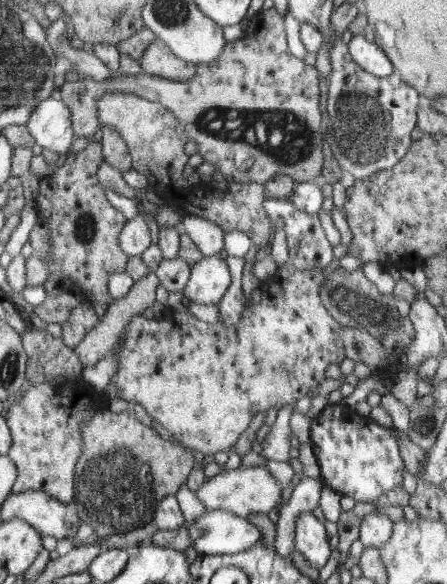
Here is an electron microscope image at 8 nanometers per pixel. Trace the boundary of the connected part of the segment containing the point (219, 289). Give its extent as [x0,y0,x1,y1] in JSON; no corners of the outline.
[183,255,231,304]

